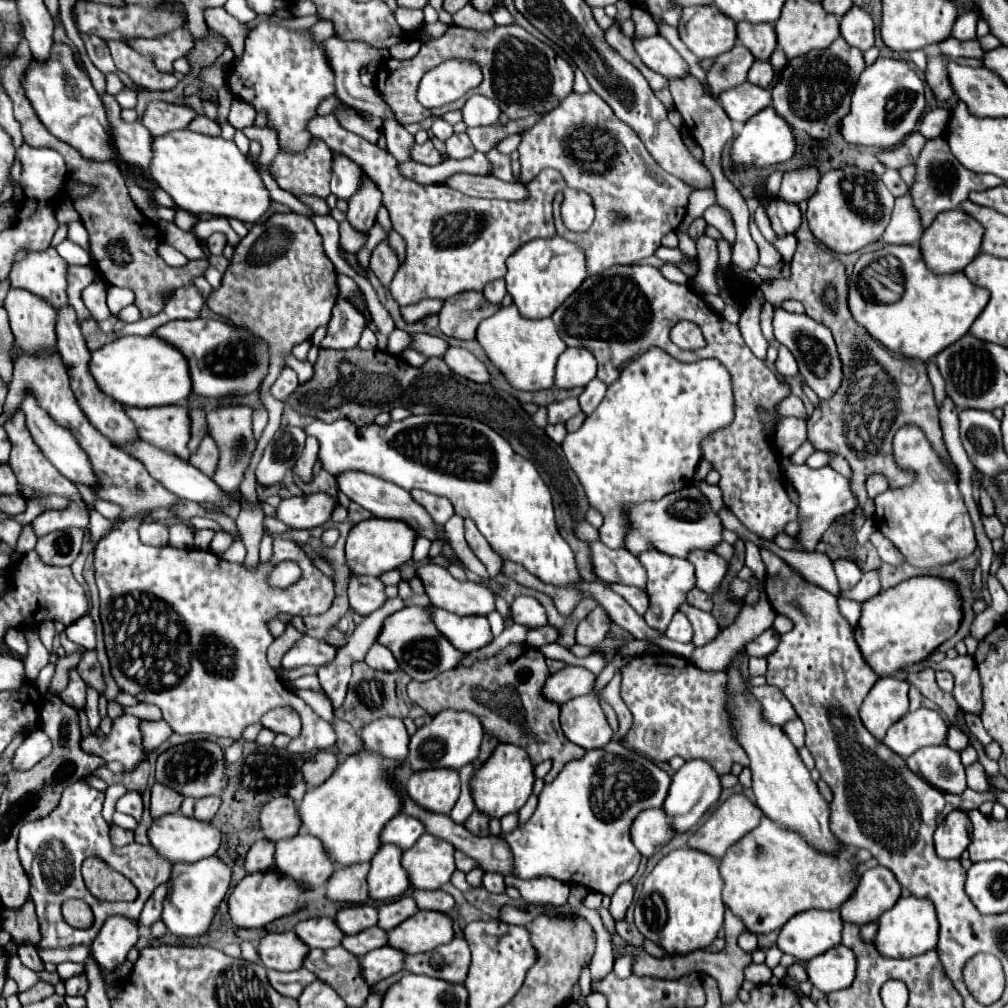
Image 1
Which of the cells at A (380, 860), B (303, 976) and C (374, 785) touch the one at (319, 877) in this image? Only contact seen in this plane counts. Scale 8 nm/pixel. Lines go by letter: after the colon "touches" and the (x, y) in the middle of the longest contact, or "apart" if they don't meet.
A: apart
B: apart
C: touches (322, 846)

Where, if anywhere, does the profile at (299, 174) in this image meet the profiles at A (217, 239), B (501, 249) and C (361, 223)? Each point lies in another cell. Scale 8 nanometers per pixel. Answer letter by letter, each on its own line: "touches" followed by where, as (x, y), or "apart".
A: apart
B: touches (324, 142)
C: apart

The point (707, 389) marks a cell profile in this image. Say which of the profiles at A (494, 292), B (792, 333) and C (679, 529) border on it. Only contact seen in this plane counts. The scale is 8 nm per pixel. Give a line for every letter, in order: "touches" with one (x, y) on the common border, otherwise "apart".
A: apart
B: apart
C: touches (647, 501)

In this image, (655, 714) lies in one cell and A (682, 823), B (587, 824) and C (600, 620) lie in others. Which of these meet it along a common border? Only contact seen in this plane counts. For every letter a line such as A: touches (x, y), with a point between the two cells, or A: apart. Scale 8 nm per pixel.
A: touches (707, 764)
B: touches (638, 752)
C: apart

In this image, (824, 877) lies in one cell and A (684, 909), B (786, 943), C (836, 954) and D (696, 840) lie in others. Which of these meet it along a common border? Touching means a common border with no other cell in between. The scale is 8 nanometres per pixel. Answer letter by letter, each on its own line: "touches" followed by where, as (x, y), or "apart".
A: touches (723, 883)
B: touches (808, 910)
C: apart
D: touches (741, 837)

